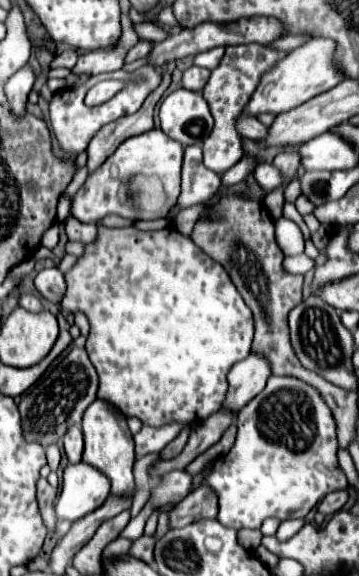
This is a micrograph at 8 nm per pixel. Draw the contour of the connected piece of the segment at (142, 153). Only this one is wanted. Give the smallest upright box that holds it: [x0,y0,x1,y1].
[72,128,184,224]

